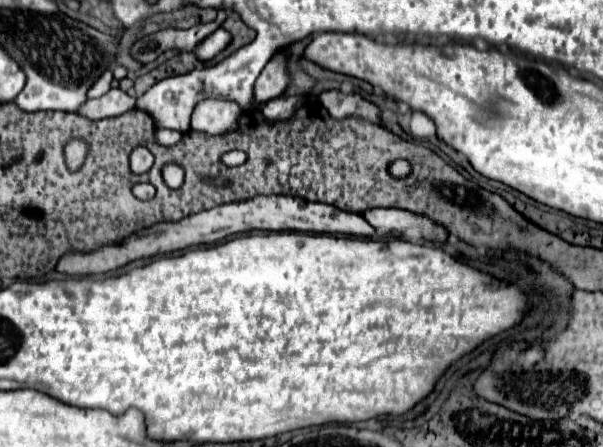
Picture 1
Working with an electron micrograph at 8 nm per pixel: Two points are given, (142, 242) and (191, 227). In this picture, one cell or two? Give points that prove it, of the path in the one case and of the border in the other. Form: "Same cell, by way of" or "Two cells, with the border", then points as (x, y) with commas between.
Same cell, by way of (172, 237)

